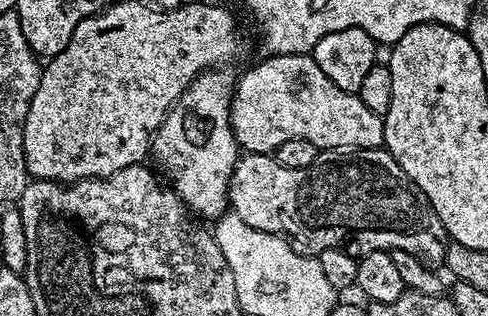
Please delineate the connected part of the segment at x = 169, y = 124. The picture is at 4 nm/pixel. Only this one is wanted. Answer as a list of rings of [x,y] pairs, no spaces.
[[[226,71],[200,74],[183,91],[154,134],[153,164],[170,188],[178,194],[178,198],[199,218],[218,219],[228,209],[232,171],[240,156],[240,146],[234,137],[234,128],[230,125],[230,103],[235,84],[235,78],[230,78]]]

